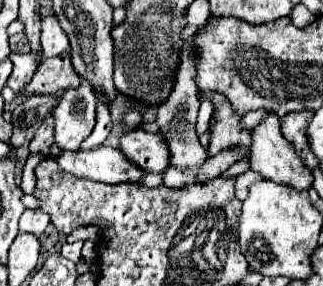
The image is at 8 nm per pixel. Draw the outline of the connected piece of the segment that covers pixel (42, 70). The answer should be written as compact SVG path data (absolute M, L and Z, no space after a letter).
M63 52L55 58L43 58L39 68L35 70L35 76L23 90L17 94L17 98L23 96L37 96L37 94L63 94L69 88L77 88L81 84L81 78L73 72L69 54Z

